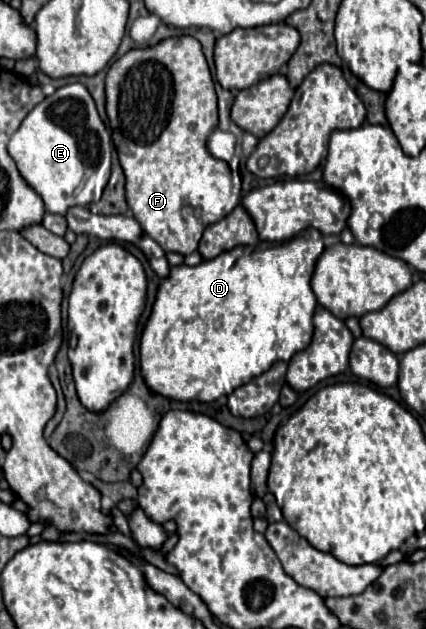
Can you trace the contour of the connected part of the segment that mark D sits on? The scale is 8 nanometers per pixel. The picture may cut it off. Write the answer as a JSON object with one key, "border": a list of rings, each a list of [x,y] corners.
{"border":[[[307,228],[305,234],[299,234],[293,240],[283,242],[279,246],[235,246],[233,250],[221,252],[217,258],[203,260],[197,266],[185,266],[185,264],[171,266],[169,276],[163,278],[161,284],[159,284],[151,314],[149,314],[149,318],[145,322],[145,328],[141,332],[139,364],[141,364],[141,376],[143,376],[145,384],[155,394],[161,394],[161,396],[177,400],[177,402],[191,402],[191,400],[195,400],[195,402],[215,402],[217,398],[229,396],[235,388],[251,382],[253,378],[261,376],[263,372],[267,372],[273,362],[277,362],[277,360],[289,362],[289,358],[293,354],[297,354],[303,348],[307,348],[307,344],[311,342],[311,336],[313,336],[313,312],[317,308],[317,298],[315,298],[315,294],[311,290],[309,280],[311,280],[315,262],[317,262],[319,254],[323,252],[325,246],[323,246],[323,236],[315,228]]]}

